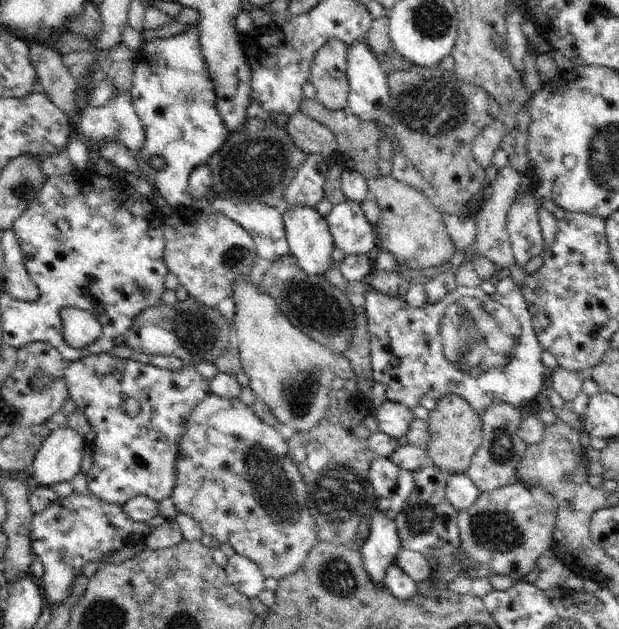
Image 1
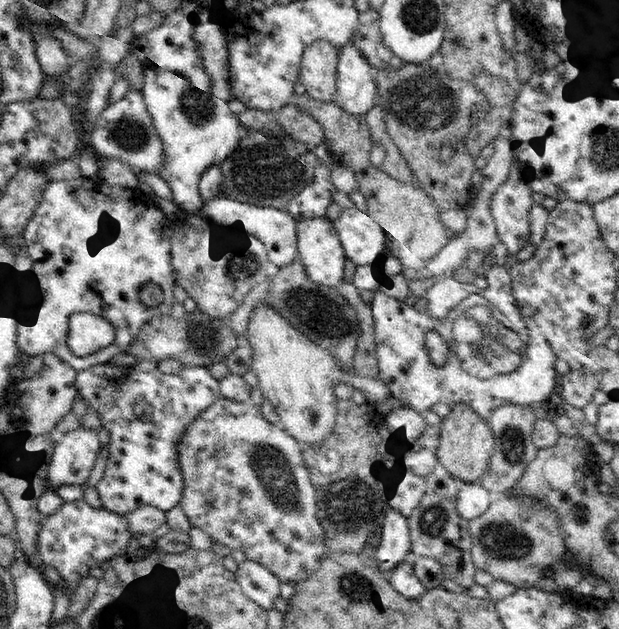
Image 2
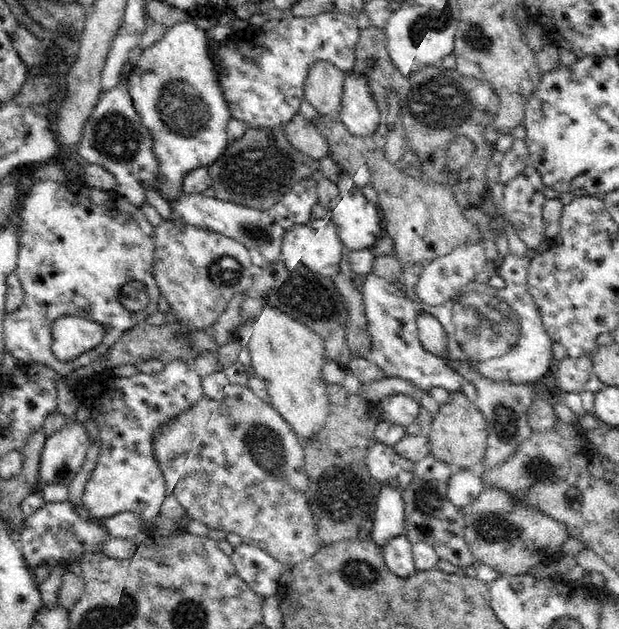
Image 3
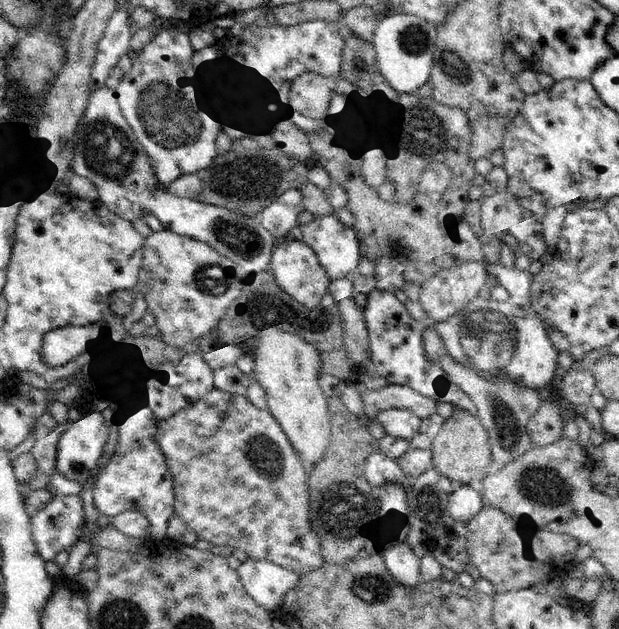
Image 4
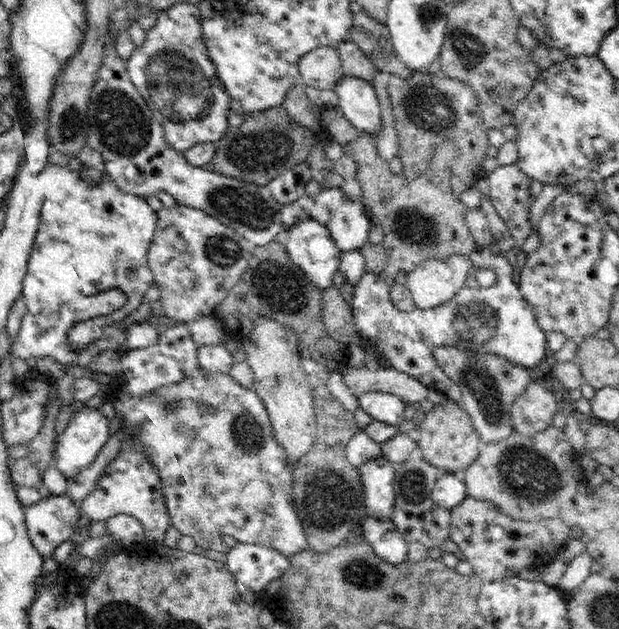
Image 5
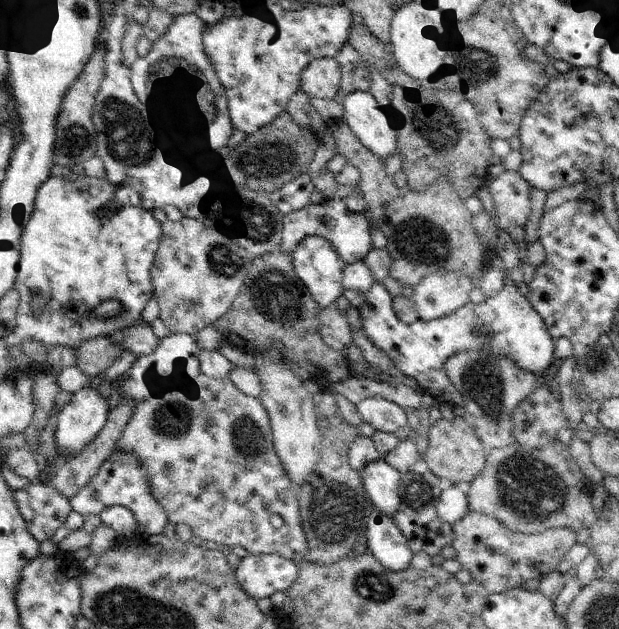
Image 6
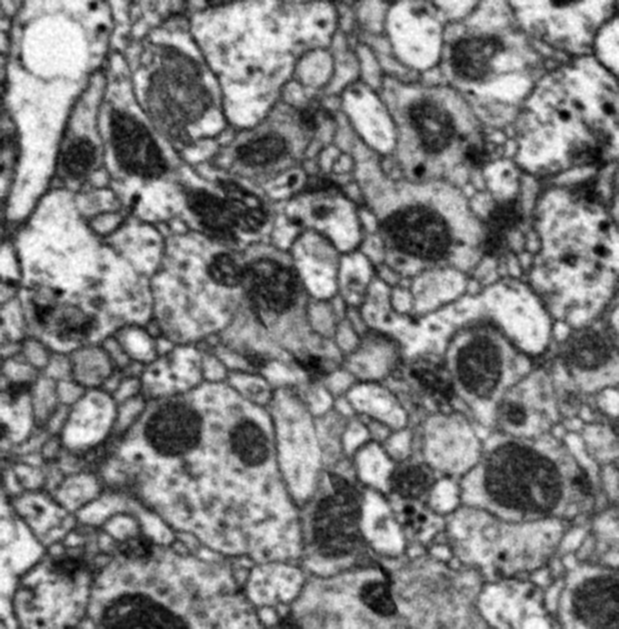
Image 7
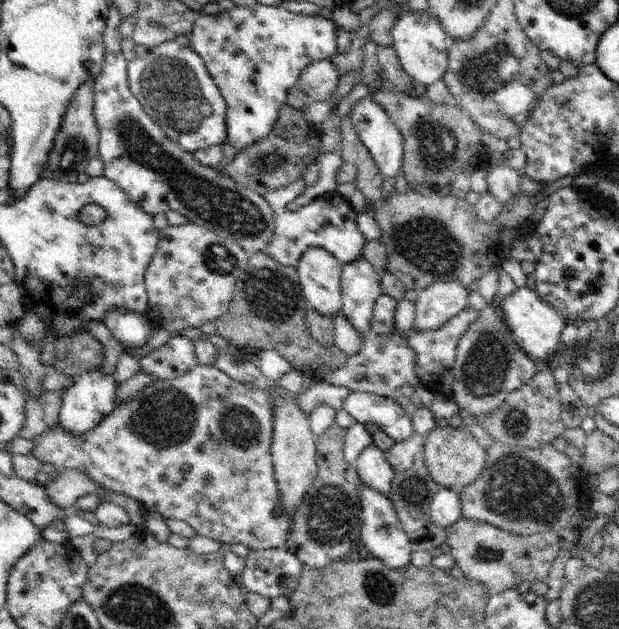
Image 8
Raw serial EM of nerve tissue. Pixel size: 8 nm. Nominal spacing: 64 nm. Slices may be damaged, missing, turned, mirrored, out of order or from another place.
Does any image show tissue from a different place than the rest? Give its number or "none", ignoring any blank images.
none

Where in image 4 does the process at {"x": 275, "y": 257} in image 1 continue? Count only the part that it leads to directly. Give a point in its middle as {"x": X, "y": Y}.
{"x": 105, "y": 150}

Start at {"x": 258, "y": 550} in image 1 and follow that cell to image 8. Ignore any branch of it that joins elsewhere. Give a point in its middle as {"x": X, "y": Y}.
{"x": 197, "y": 450}

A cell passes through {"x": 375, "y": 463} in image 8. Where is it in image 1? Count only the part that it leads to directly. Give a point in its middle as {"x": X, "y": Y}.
{"x": 381, "y": 551}

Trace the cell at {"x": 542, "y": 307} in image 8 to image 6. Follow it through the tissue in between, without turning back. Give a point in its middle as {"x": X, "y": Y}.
{"x": 509, "y": 326}

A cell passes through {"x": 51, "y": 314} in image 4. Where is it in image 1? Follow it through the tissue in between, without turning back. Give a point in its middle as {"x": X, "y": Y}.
{"x": 90, "y": 243}

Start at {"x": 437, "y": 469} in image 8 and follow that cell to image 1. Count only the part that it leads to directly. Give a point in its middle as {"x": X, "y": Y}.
{"x": 456, "y": 431}

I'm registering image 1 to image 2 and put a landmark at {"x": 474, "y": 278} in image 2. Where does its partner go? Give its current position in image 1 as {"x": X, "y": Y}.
{"x": 484, "y": 284}

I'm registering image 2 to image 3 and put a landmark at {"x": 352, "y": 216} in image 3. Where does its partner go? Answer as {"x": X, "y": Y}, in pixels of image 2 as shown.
{"x": 357, "y": 231}

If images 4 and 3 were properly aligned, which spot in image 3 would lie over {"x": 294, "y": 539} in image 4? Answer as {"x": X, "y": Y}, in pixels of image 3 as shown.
{"x": 290, "y": 525}

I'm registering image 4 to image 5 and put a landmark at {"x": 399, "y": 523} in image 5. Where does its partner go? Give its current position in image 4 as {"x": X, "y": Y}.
{"x": 413, "y": 537}

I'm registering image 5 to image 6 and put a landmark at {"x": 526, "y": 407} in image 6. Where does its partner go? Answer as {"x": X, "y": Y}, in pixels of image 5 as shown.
{"x": 521, "y": 397}

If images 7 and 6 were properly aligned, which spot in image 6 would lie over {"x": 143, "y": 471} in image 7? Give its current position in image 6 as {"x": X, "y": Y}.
{"x": 138, "y": 461}

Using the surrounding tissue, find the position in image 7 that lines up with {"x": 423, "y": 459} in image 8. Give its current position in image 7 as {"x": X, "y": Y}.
{"x": 418, "y": 449}

